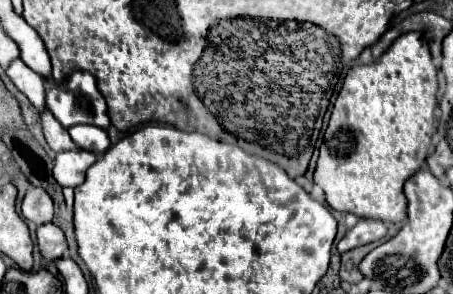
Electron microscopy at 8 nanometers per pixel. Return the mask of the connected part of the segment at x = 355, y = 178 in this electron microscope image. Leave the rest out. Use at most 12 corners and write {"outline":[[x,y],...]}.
{"outline":[[421,32],[349,68],[315,170],[333,210],[407,216],[437,68]]}

